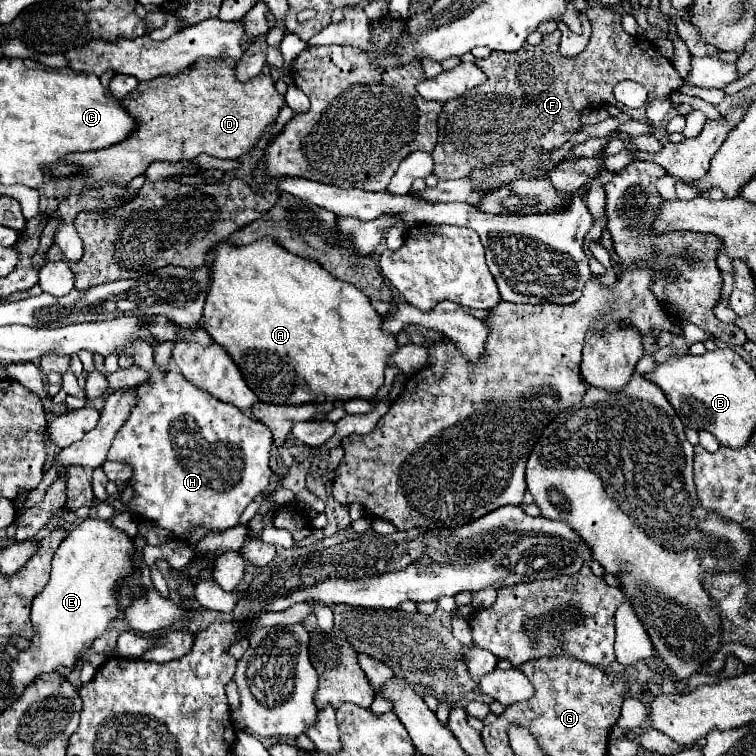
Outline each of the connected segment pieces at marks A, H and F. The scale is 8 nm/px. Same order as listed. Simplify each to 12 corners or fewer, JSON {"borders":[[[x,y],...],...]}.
{"borders":[[[264,236],[214,248],[202,326],[270,404],[372,398],[368,296]],[[148,372],[108,460],[124,508],[174,536],[238,526],[272,476],[270,428],[180,372]],[[588,2],[592,38],[560,32],[476,60],[446,102],[434,174],[464,178],[526,146],[560,148],[580,112],[682,86],[672,60]]]}

